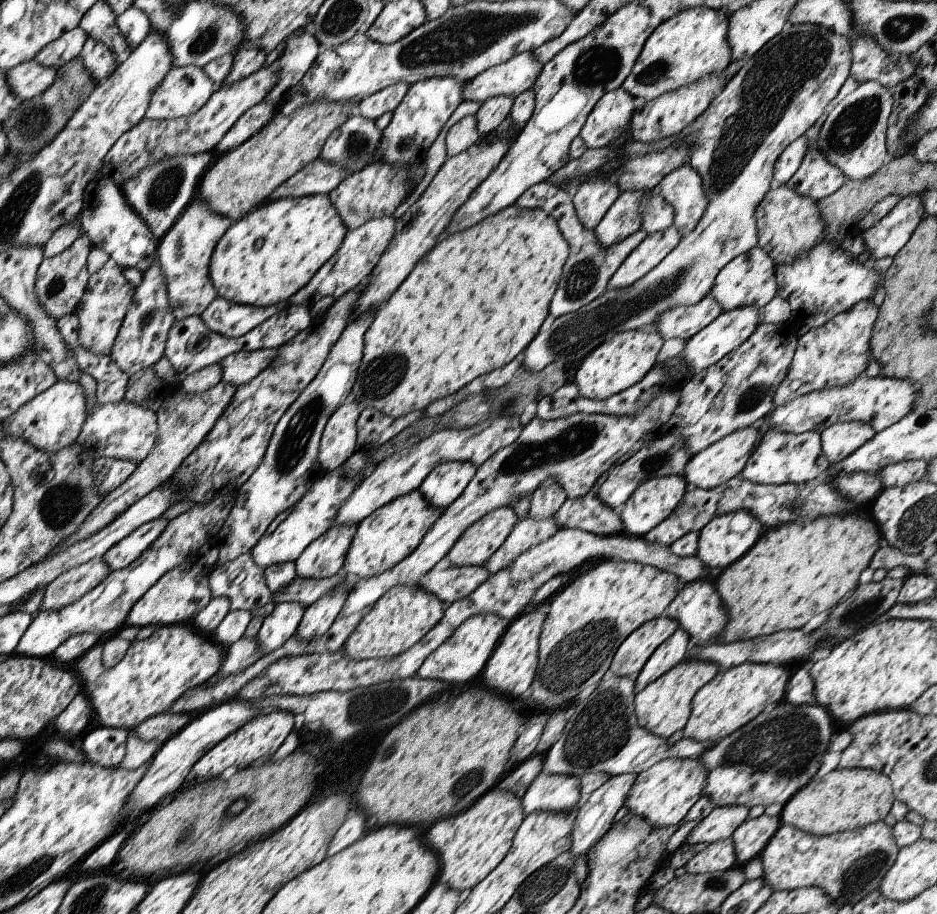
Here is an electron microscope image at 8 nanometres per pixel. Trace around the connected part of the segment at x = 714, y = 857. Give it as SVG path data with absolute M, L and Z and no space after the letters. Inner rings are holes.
M732 838L727 840L717 841L711 843L707 848L693 856L693 858L686 864L686 872L692 875L708 874L718 871L726 871L727 869L736 866L736 852L735 845Z

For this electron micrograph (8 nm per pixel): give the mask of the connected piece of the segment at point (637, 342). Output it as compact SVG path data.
M634 330L616 333L584 358L582 366L574 376L579 396L591 400L607 400L631 388L654 368L664 342L657 331L646 333Z

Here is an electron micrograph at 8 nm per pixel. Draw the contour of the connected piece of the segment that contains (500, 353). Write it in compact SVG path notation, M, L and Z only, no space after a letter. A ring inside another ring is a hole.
M516 204L508 206L506 210L502 210L494 216L488 216L486 220L468 228L466 232L447 236L416 264L408 278L396 288L396 292L390 296L390 299L375 312L374 321L364 334L362 361L350 398L358 403L358 408L361 410L366 407L376 408L386 416L400 418L413 411L425 411L434 401L451 396L472 380L506 366L520 352L525 351L530 342L538 335L539 329L549 315L550 300L556 292L558 280L561 278L562 268L568 259L568 254L569 246L562 237L556 220L550 214L540 208L522 210Z

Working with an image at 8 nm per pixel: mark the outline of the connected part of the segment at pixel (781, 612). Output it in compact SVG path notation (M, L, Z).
M858 512L846 514L846 516L822 516L822 518L812 520L812 522L808 523L782 524L780 528L774 528L769 531L765 530L763 536L747 554L744 554L740 560L728 566L721 573L718 573L716 591L720 596L724 608L726 608L726 612L728 612L728 624L726 624L726 628L722 628L717 642L722 644L744 642L744 640L762 638L778 632L784 632L784 630L802 629L807 622L810 622L811 618L834 608L834 606L837 606L842 601L844 596L849 595L852 590L855 590L859 586L859 579L862 572L868 568L870 560L872 560L874 554L876 554L876 550L879 550L882 544L883 541L878 525L874 521L872 522L870 518L859 516Z

